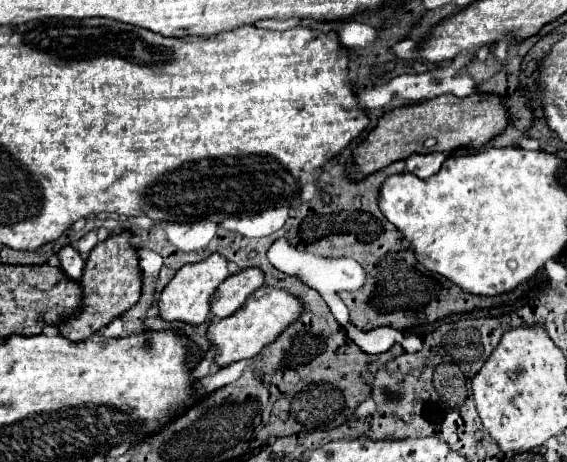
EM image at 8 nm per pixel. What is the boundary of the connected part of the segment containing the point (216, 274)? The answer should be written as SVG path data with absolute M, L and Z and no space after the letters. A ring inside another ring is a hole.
M212 254L208 260L198 264L186 264L182 266L172 282L164 288L158 300L160 318L166 322L184 322L192 326L200 326L210 316L210 296L214 294L216 286L228 278L228 262L220 254Z

